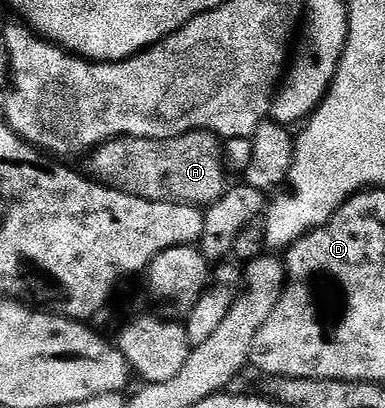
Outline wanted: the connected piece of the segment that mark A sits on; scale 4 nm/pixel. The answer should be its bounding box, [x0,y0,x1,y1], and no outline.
[91,131,225,209]

